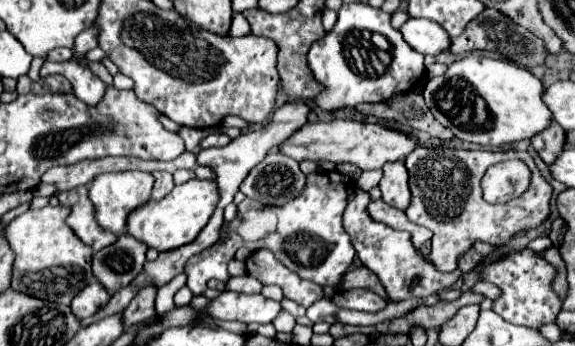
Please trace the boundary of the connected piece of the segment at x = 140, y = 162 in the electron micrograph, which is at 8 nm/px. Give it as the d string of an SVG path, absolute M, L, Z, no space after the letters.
M184 151L180 157L172 159L172 161L144 161L144 159L138 159L138 157L102 157L102 159L84 159L84 161L78 161L76 165L66 165L66 167L52 167L48 169L44 175L42 175L42 181L48 181L48 183L54 183L58 187L58 191L72 191L80 185L90 185L98 175L102 173L108 173L108 171L132 171L132 169L138 169L138 171L148 171L148 173L154 173L154 171L168 171L168 173L174 173L178 169L190 169L196 173L198 179L214 179L216 175L212 173L212 169L208 165L198 165L196 161L196 153L192 151Z

